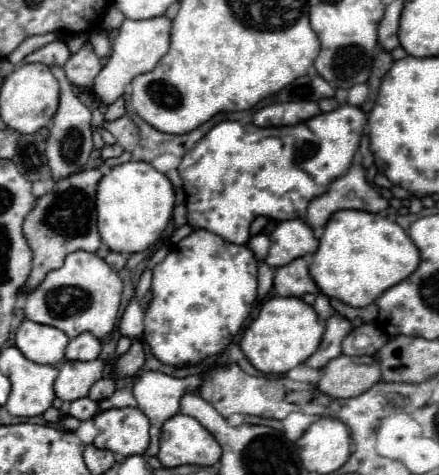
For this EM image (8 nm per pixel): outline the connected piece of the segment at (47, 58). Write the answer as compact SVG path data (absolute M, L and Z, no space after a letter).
M54 41L54 43L44 45L42 49L26 55L22 63L44 63L44 65L52 67L52 65L64 65L68 57L70 57L70 51L68 51L66 43Z

